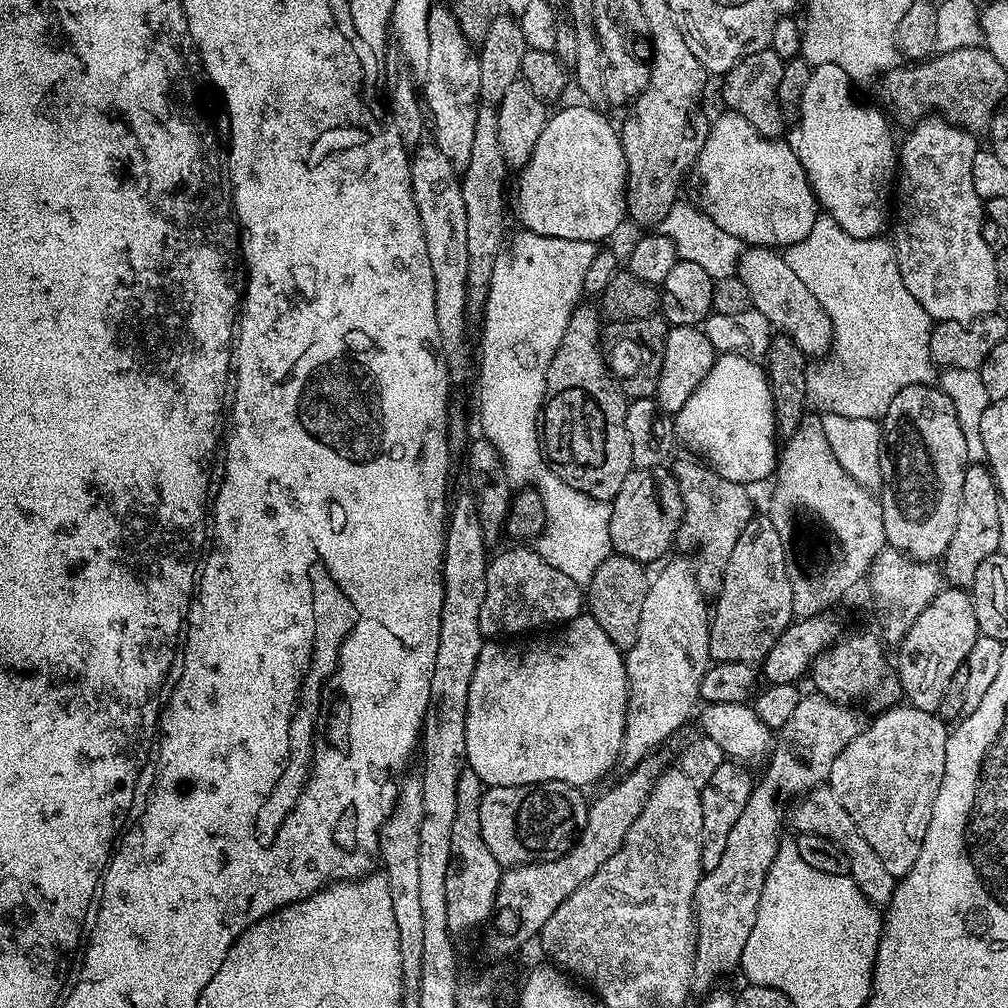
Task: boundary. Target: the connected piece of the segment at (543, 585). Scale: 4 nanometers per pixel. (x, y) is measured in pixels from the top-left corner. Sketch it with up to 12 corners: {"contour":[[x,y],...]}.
{"contour":[[531,547],[491,557],[480,632],[567,625],[581,585]]}

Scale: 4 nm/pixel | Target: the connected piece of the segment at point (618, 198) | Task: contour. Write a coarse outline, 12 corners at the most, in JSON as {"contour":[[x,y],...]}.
{"contour":[[561,107],[519,169],[526,232],[601,242],[626,220],[620,133]]}

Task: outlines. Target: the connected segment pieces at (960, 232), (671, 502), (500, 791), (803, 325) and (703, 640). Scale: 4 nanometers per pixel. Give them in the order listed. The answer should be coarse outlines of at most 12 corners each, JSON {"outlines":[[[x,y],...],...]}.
{"outlines":[[[939,114],[898,148],[898,270],[933,321],[998,308],[970,179]],[[667,467],[633,468],[610,501],[619,555],[669,555],[684,507]],[[566,782],[485,787],[482,842],[501,866],[554,860],[586,827]],[[747,247],[737,276],[753,307],[808,358],[830,317],[781,253]],[[693,561],[651,577],[627,649],[620,754],[653,755],[710,667]]]}

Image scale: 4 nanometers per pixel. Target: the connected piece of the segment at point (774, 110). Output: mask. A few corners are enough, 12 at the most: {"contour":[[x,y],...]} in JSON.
{"contour":[[771,47],[723,73],[725,105],[758,134],[785,134]]}

